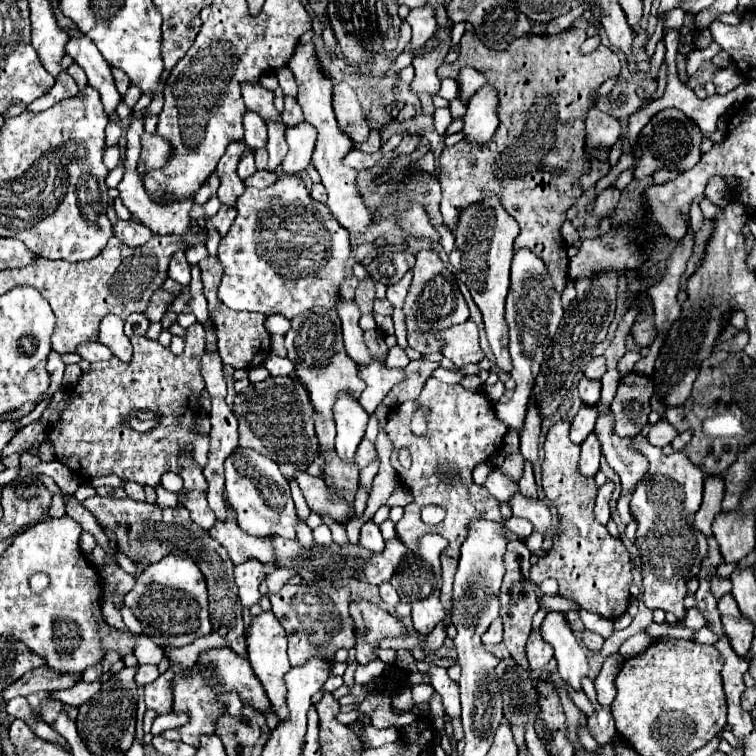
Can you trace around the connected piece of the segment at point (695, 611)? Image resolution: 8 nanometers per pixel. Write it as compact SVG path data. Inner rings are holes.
M690 607L686 619L682 623L678 623L678 625L690 627L690 629L702 629L702 627L708 627L708 621L704 619L704 615L700 615L700 609L698 607Z

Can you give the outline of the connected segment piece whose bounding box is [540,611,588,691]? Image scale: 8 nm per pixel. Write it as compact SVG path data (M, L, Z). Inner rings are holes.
M548 613L540 625L542 639L554 647L554 659L558 661L558 673L576 691L580 691L580 679L588 675L588 659L580 643L576 641L564 613Z

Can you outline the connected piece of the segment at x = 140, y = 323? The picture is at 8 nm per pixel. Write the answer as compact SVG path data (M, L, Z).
M132 313L132 315L126 319L126 323L124 323L124 333L126 333L128 337L144 335L146 329L148 329L148 325L150 325L150 321L148 321L142 313Z

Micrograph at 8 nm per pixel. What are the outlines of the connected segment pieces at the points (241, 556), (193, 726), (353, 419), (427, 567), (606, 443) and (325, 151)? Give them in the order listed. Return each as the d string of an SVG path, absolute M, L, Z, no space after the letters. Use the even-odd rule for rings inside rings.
M226 503L226 509L228 509L228 515L226 515L224 523L216 521L216 527L212 527L212 531L208 531L208 533L212 535L212 539L216 539L220 545L224 545L228 549L228 555L230 555L232 563L238 565L238 563L244 563L246 559L254 557L254 559L262 561L264 565L274 565L276 563L276 553L274 553L272 545L268 543L270 539L256 539L254 535L248 535L246 531L240 531L240 525L236 523L236 515L232 515L232 507L228 507L228 503Z
M172 663L170 669L176 673L176 677L174 677L174 681L172 681L174 711L176 711L176 713L180 713L180 711L188 713L190 721L188 721L186 725L178 727L178 729L166 731L162 737L164 737L164 739L182 741L182 743L188 743L188 745L192 745L192 747L200 747L200 737L202 737L202 735L212 735L212 733L214 733L214 723L216 723L216 719L224 713L226 705L224 705L222 701L216 699L216 697L218 697L216 691L214 691L210 685L206 685L206 681L198 675L198 669L196 669L196 667L190 669L188 677L182 677L182 675L180 675L180 667L178 667L176 663Z
M348 391L336 397L332 411L336 421L336 453L340 459L354 463L354 453L364 437L370 415L360 407L358 399L348 395Z
M428 533L420 537L418 549L412 551L408 549L408 555L402 559L400 567L396 569L396 573L390 579L390 585L398 591L402 603L408 603L412 607L412 621L418 633L428 635L436 623L444 621L446 617L446 609L440 603L440 587L442 587L442 569L440 569L440 555L446 547L446 539L436 535L436 533Z
M606 411L596 421L596 433L602 443L602 455L610 463L610 467L620 475L622 481L622 495L628 493L648 471L648 459L644 455L636 453L628 437L618 437L612 431L612 411Z
M298 43L292 59L288 61L288 67L292 69L292 73L296 77L296 83L298 83L298 97L296 99L298 99L298 105L302 107L302 111L304 111L304 119L318 129L318 139L316 139L316 147L314 147L314 153L312 153L312 165L320 173L322 185L328 191L326 205L330 207L334 219L348 233L360 235L360 233L366 231L366 227L370 223L370 211L368 211L368 207L364 205L362 197L356 191L356 171L342 163L344 155L352 149L352 141L340 131L338 121L334 117L332 79L324 73L312 43Z

